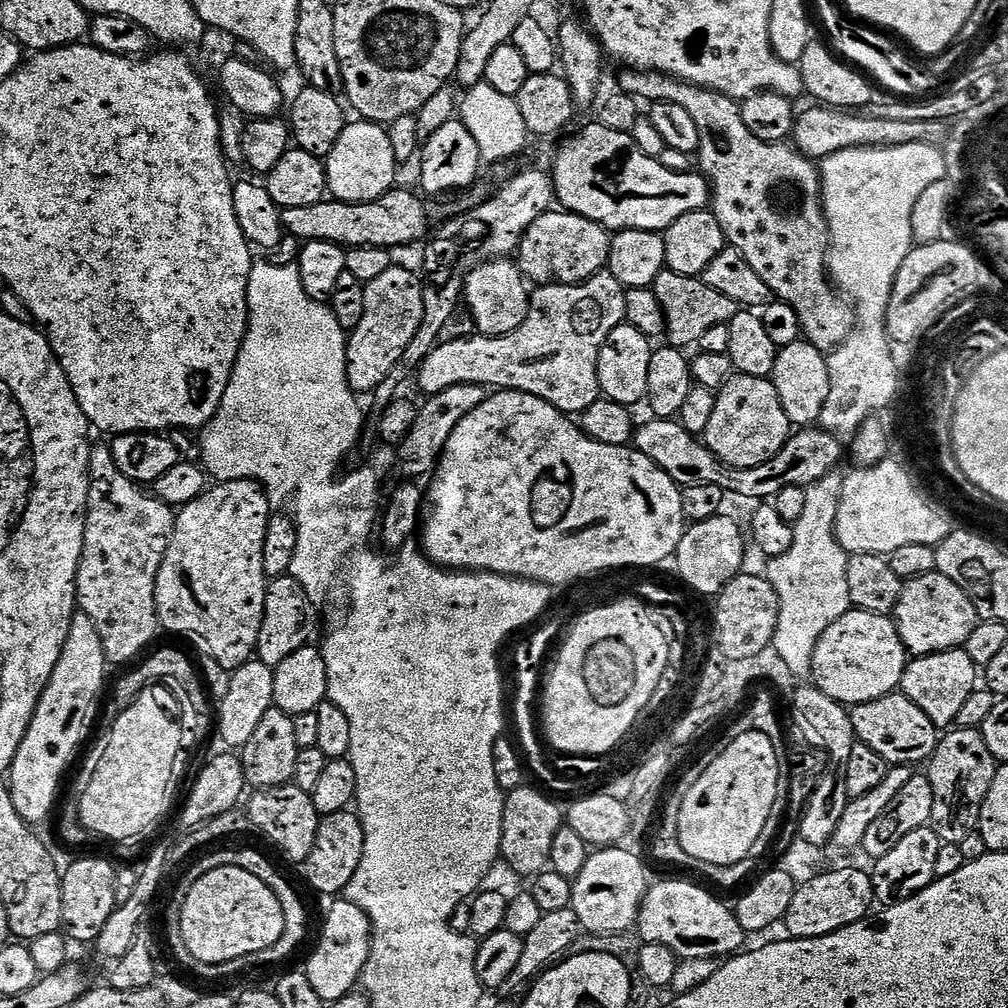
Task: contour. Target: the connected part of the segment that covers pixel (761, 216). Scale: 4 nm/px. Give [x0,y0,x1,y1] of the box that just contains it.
[620,70,857,350]

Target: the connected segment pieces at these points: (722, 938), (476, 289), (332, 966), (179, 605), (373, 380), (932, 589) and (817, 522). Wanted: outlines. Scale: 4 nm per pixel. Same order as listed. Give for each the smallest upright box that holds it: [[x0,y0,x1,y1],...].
[[638,878,746,961],[462,258,530,336],[306,898,372,1002],[156,480,270,670],[348,267,423,394],[894,571,978,657],[766,471,853,678]]

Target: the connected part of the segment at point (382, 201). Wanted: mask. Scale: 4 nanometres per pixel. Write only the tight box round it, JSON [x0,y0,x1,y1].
[280,188,430,248]

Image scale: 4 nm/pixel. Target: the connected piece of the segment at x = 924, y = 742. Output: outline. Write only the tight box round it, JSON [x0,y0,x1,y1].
[850,694,942,766]

